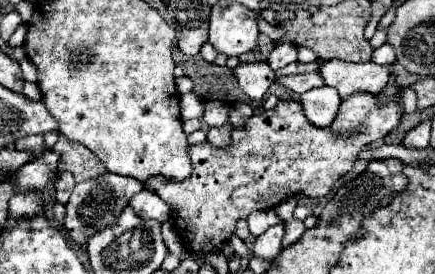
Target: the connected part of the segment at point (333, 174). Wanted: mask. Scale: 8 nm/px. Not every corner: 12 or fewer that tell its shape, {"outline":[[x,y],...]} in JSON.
{"outline":[[399,94],[341,102],[313,126],[279,100],[189,146],[183,182],[153,178],[191,252],[289,196],[329,194],[401,120]]}

